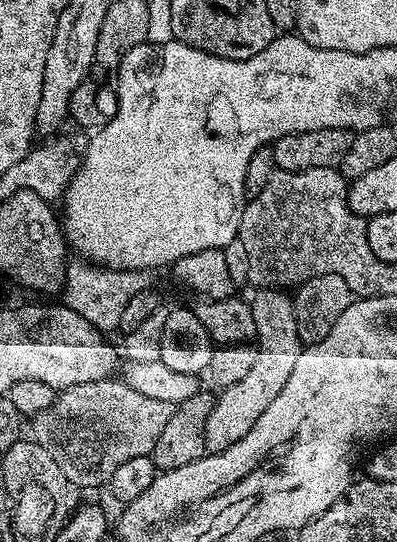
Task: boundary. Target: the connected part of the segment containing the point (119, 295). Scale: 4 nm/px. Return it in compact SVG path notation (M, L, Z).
M74 260L66 267L66 285L62 287L60 298L72 312L80 312L80 316L97 330L114 332L118 330L120 316L124 316L124 308L128 308L128 300L132 300L136 292L151 289L155 285L154 277L149 270L108 270Z

